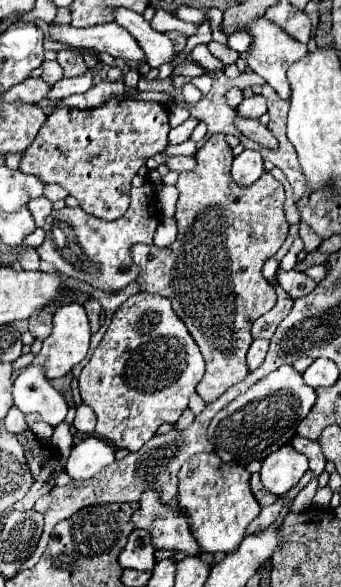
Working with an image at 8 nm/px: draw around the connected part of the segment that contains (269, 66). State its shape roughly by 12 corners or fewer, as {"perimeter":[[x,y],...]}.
{"perimeter":[[254,21],[248,67],[284,99],[286,71],[308,47],[266,21]]}

